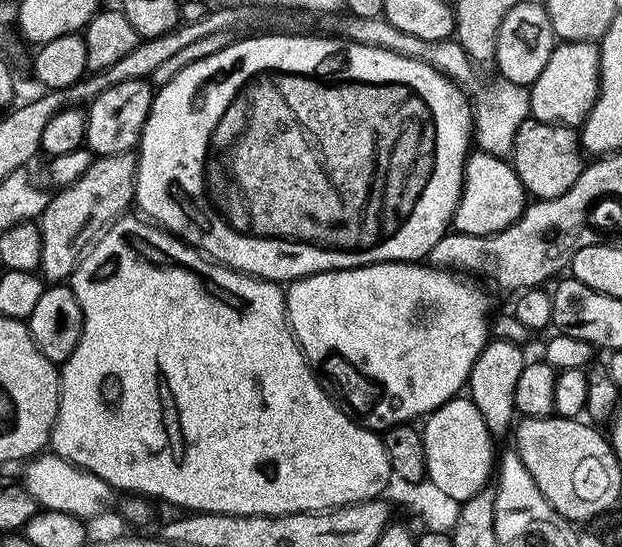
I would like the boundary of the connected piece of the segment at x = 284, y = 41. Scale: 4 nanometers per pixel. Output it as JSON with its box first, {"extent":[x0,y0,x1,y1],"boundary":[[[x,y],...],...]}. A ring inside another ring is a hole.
{"extent":[135,35,473,285],"boundary":[[[259,35],[256,39],[240,38],[227,48],[221,49],[220,52],[213,53],[212,56],[193,61],[188,67],[181,69],[171,81],[160,86],[154,92],[151,111],[144,122],[143,132],[137,146],[135,203],[137,207],[140,207],[138,210],[163,230],[171,232],[172,235],[188,243],[190,247],[196,247],[208,259],[213,259],[215,262],[223,264],[224,267],[232,267],[234,271],[242,271],[245,275],[254,275],[257,279],[269,279],[272,283],[280,285],[287,285],[294,280],[305,278],[306,275],[316,275],[322,271],[344,271],[346,267],[367,267],[370,263],[426,260],[431,254],[433,245],[437,245],[437,241],[441,241],[441,237],[448,234],[463,192],[463,170],[467,164],[469,148],[473,143],[472,104],[467,104],[467,99],[463,96],[462,89],[459,88],[462,86],[456,85],[443,72],[434,70],[430,63],[409,56],[401,56],[396,52],[387,51],[385,48],[371,47],[369,44],[351,43],[349,40],[338,37],[327,38],[329,39],[322,39],[319,35]]]}

